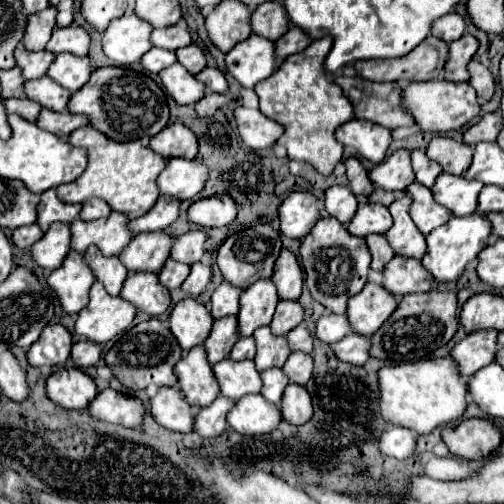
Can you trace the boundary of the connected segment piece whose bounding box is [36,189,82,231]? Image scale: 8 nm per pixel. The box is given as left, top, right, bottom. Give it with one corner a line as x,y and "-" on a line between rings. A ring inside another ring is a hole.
48,189
42,193
42,199
36,207
38,211
38,219
36,223
40,225
42,231
46,231
52,223
56,221
62,221
62,223
72,223
78,213
80,213
82,205
72,205
72,203
64,203
56,197
56,191
54,189

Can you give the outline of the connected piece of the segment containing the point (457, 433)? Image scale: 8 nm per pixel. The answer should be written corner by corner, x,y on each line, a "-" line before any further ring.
466,419
456,427
442,429
442,441
454,457
476,461
488,457
502,443
502,433
488,419

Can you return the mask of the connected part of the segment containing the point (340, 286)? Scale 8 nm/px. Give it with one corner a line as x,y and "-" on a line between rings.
322,217
302,239
300,259
306,273
306,285
314,301
322,303
336,315
344,315
346,301
362,291
366,283
366,275
370,269
370,253
366,241
362,237
350,235
346,227
334,217

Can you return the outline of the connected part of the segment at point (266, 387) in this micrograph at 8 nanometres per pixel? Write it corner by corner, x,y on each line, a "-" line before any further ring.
266,369
262,373
262,391
260,395
270,403
280,403
284,387
288,385
288,377
284,377
282,369

